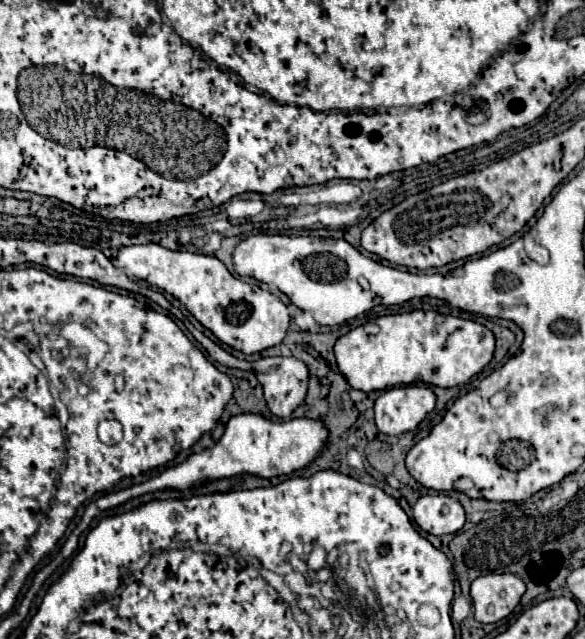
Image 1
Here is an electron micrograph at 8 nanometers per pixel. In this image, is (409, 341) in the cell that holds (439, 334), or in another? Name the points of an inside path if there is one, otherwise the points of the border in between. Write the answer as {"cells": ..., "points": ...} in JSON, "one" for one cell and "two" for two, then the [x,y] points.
{"cells":"one","points":[[427,359]]}

